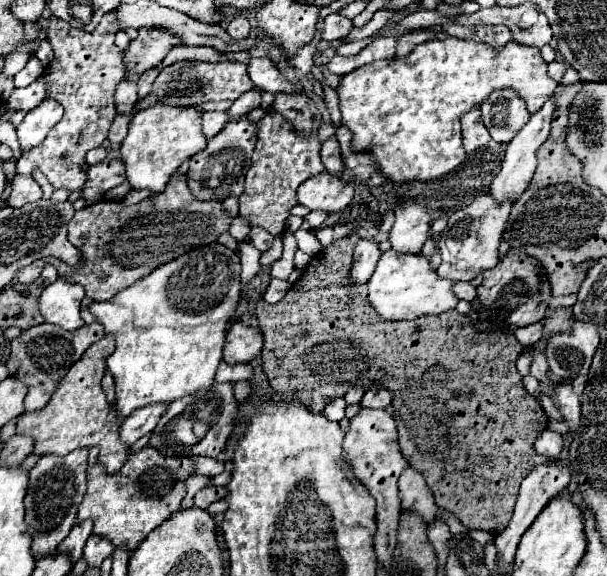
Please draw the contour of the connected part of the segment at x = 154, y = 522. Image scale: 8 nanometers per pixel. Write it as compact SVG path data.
M144 446L140 452L130 454L126 464L116 474L106 474L102 464L96 462L98 450L90 450L88 458L88 490L78 508L76 522L92 520L94 534L110 540L112 546L126 546L132 552L154 528L158 528L172 512L178 512L184 484L182 480L192 474L192 458L166 458L154 448Z

